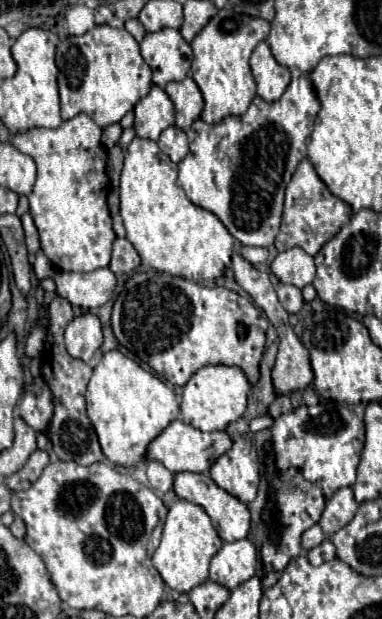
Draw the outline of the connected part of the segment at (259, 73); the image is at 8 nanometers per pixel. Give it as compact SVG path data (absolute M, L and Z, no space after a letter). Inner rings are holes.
M262 41L254 49L252 59L250 59L250 67L252 67L252 75L258 85L258 97L262 97L268 103L278 101L280 95L286 91L292 77L290 77L288 67L282 67L274 59L268 43Z

